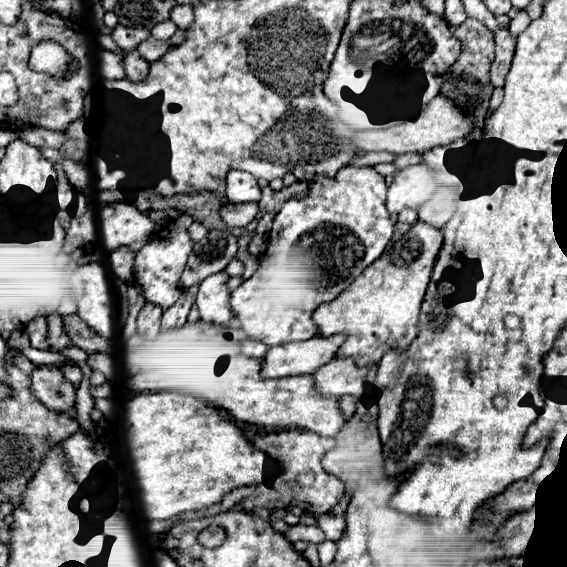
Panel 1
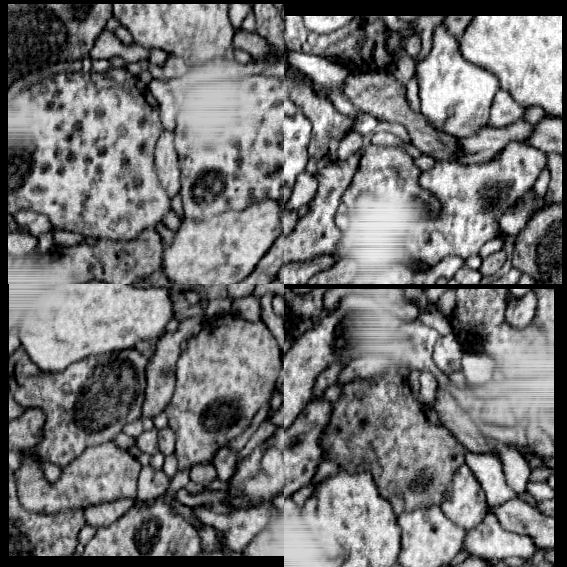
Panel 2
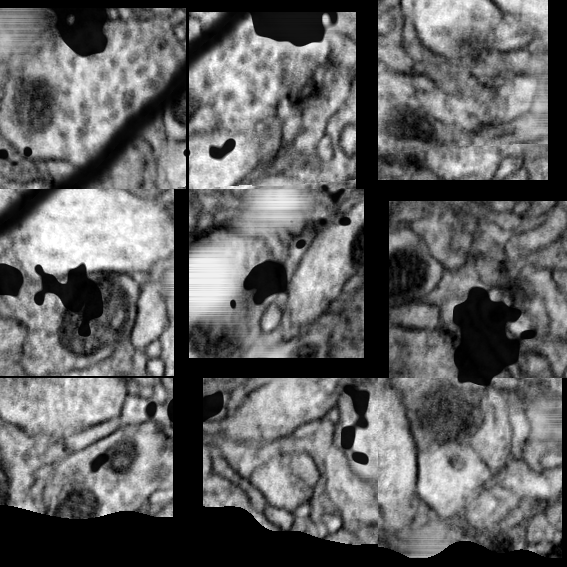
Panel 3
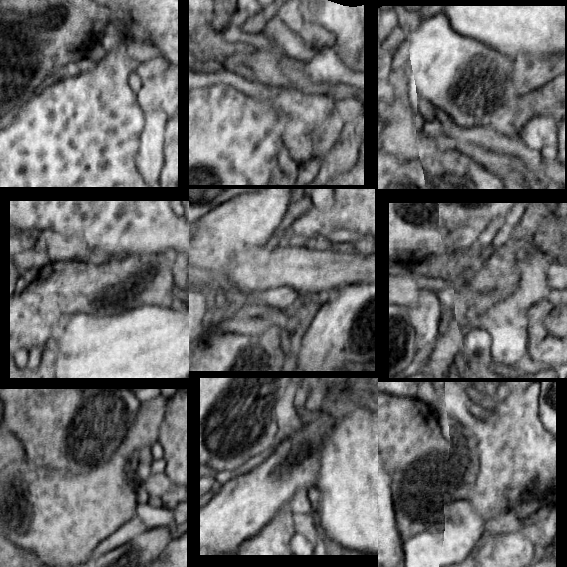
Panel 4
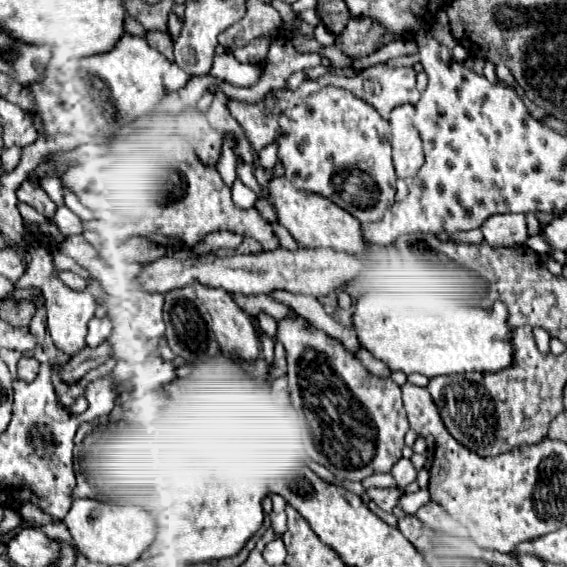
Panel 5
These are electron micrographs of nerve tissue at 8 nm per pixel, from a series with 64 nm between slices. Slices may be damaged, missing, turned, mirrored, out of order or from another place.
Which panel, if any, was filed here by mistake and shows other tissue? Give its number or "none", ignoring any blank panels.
1

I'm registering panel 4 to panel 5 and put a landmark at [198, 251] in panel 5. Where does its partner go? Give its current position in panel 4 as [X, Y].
[366, 246]

